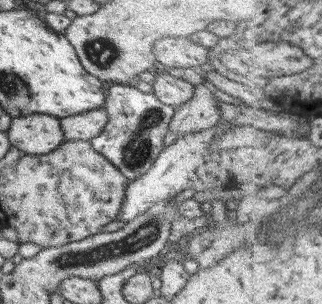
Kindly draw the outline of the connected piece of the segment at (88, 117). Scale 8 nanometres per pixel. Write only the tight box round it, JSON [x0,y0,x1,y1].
[59,106,107,141]

